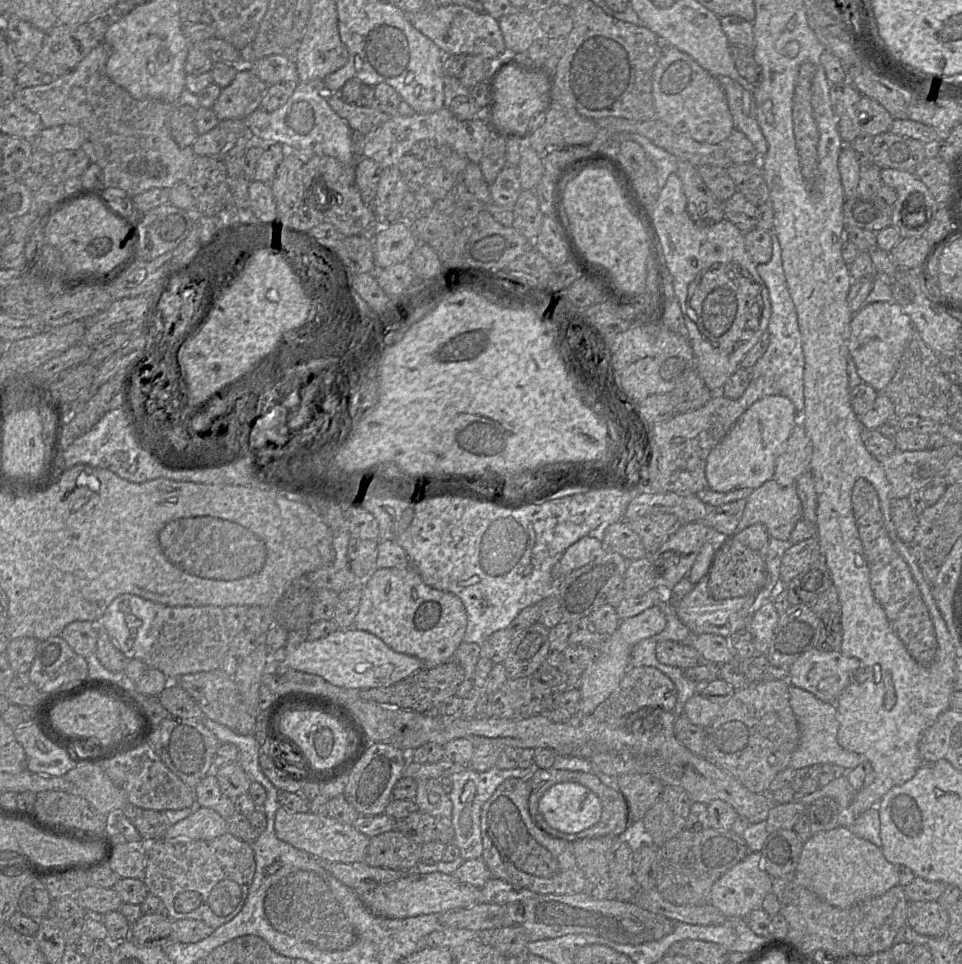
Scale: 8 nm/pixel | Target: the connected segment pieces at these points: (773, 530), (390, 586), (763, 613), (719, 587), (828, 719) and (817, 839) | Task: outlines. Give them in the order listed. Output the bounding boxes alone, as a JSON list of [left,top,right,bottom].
[[735,479,803,540],[353,566,466,669],[746,600,779,655],[708,539,766,600],[790,685,864,771],[794,826,898,908]]

